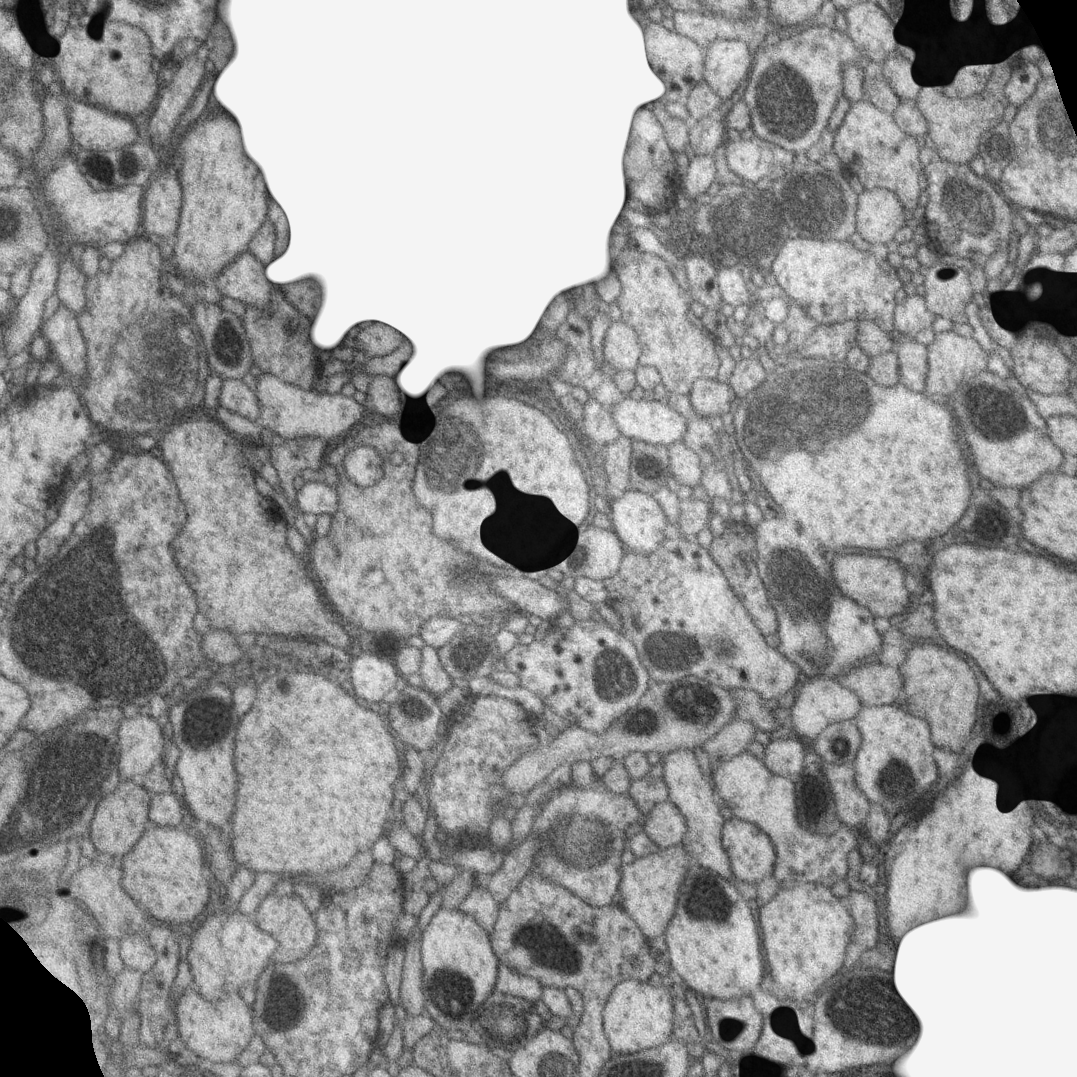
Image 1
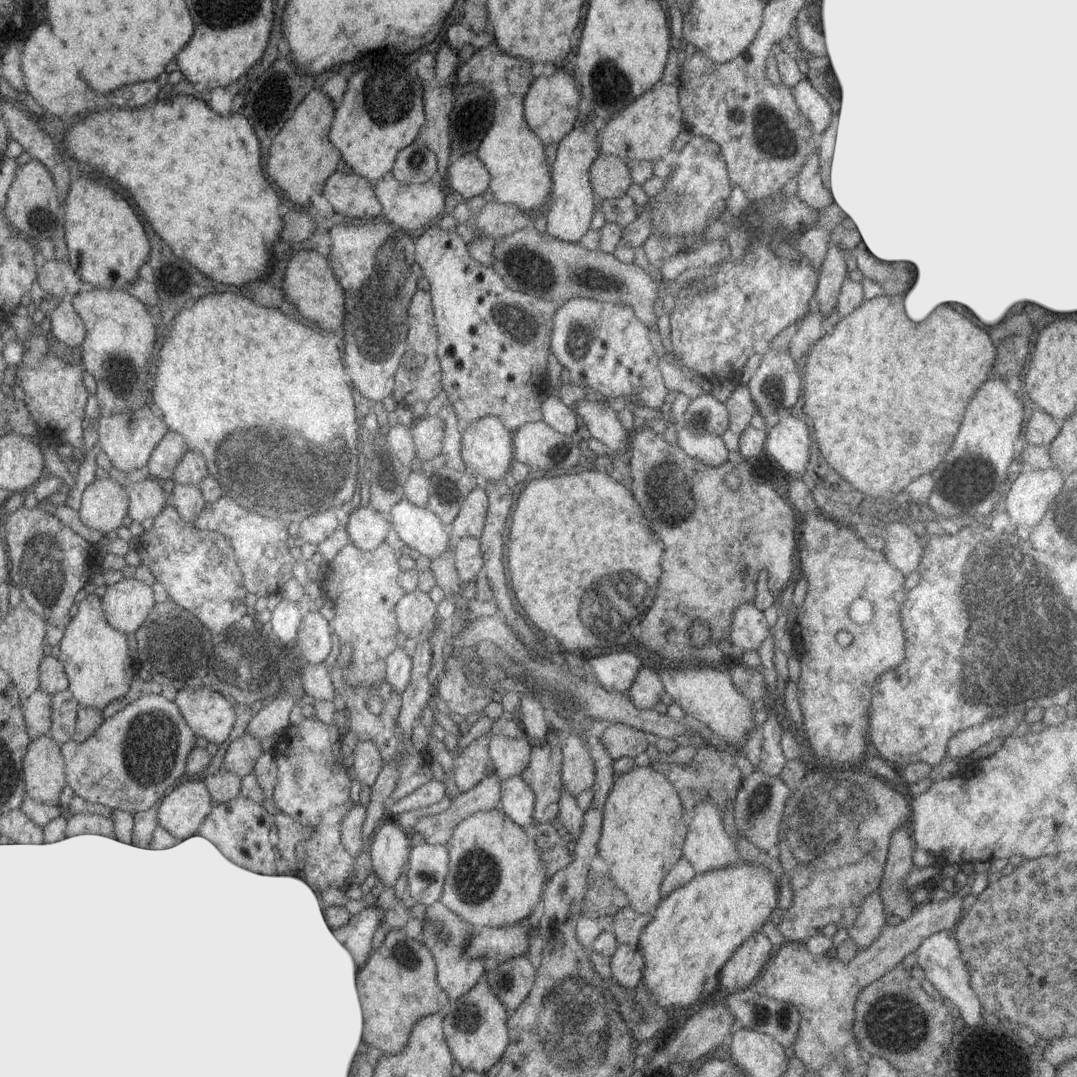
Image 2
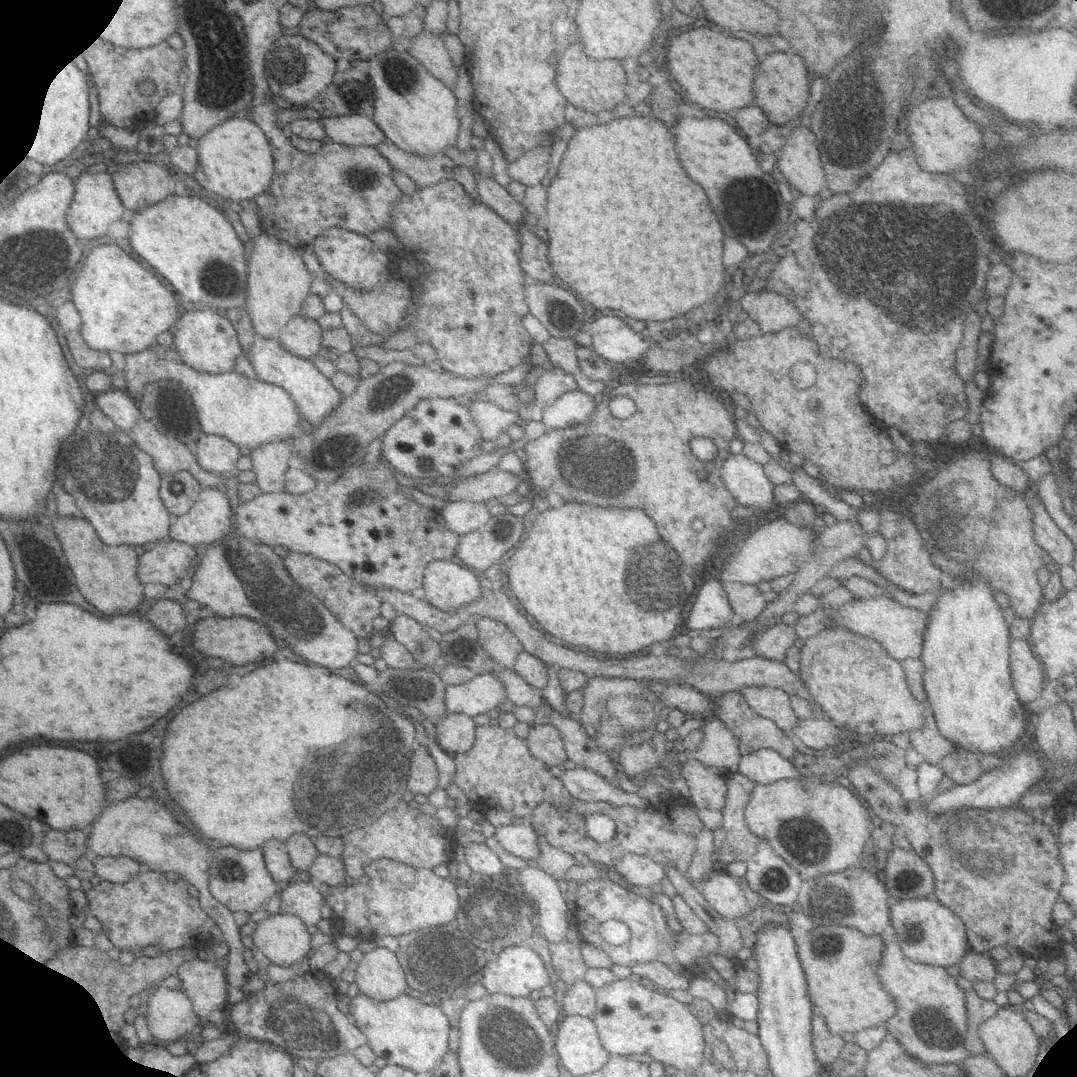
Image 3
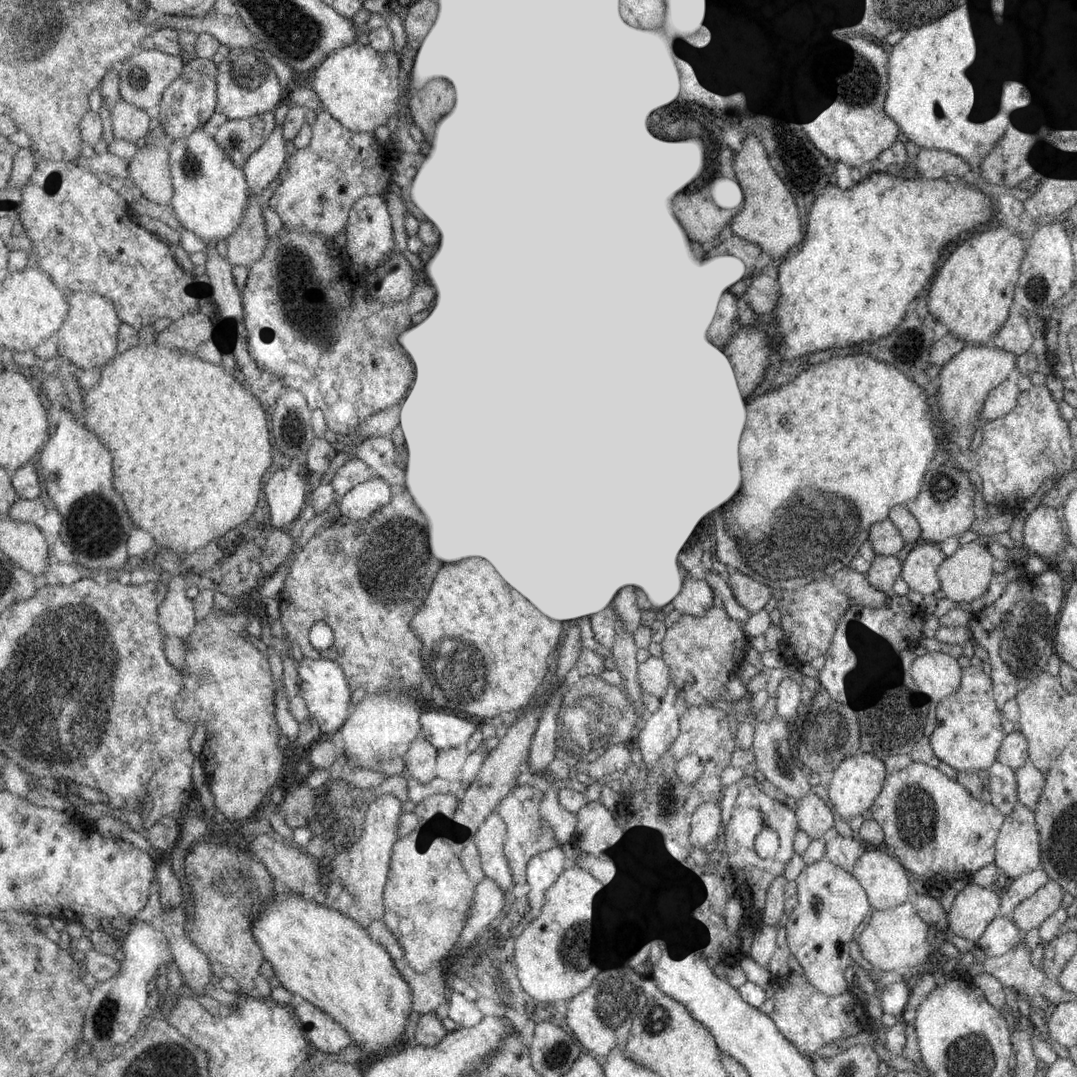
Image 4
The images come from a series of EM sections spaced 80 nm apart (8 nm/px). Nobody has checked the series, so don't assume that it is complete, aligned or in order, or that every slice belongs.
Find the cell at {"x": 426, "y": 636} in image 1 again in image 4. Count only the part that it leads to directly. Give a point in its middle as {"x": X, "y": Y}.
{"x": 359, "y": 504}

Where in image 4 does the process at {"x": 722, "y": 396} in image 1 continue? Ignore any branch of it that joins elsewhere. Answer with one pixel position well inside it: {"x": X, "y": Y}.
{"x": 694, "y": 596}

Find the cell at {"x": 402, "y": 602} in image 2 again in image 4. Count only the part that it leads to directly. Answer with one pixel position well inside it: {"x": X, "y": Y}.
{"x": 653, "y": 676}

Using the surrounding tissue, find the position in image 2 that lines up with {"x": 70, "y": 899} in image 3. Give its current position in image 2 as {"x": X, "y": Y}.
{"x": 17, "y": 305}

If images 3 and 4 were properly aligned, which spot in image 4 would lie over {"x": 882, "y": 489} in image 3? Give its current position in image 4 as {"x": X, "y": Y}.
{"x": 252, "y": 805}

